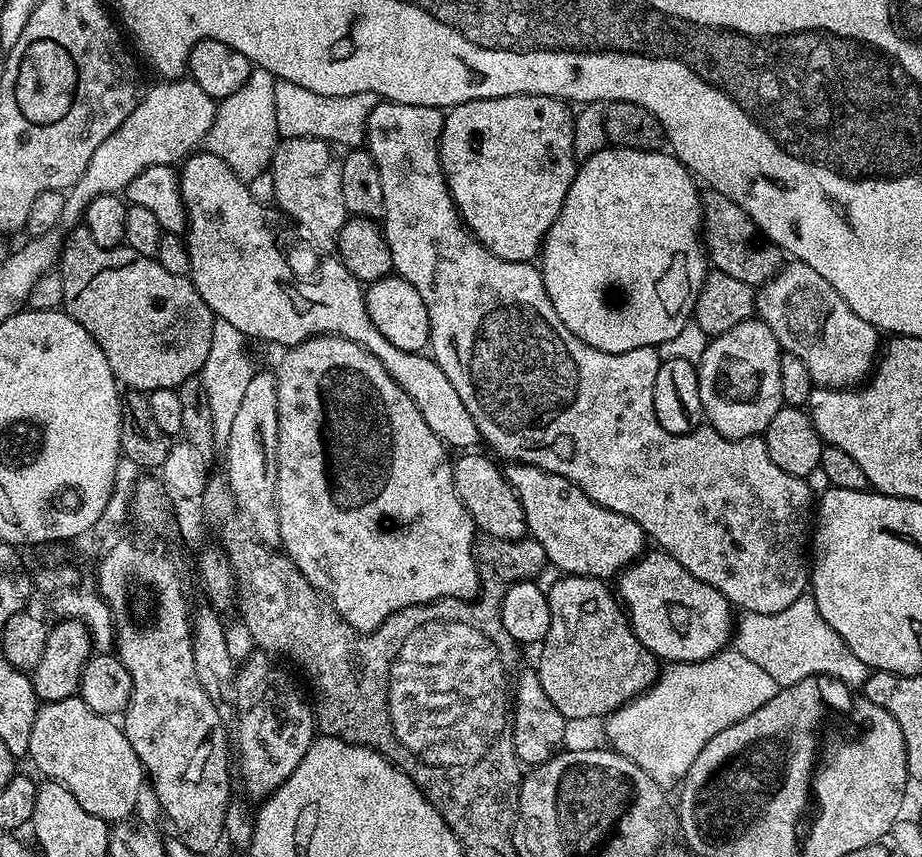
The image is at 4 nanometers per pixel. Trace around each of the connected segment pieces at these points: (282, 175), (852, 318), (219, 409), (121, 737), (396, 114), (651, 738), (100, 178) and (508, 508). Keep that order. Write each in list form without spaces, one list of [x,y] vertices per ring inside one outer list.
[[[314,137],[281,139],[280,143],[276,145],[276,153],[272,156],[270,171],[274,178],[275,207],[283,212],[289,220],[299,225],[305,233],[329,232],[329,237],[334,238],[342,230],[350,213],[346,210],[346,202],[342,202],[340,160],[330,149],[332,148],[327,140]]]
[[[789,259],[771,280],[759,285],[755,315],[770,326],[783,351],[802,360],[810,370],[813,385],[848,388],[865,383],[873,375],[882,352],[881,333],[870,322],[858,318],[842,302],[842,294],[801,260]]]
[[[220,317],[215,319],[210,353],[207,354],[199,377],[203,382],[203,389],[206,390],[207,401],[210,403],[214,435],[210,448],[218,458],[223,457],[226,446],[229,445],[231,424],[238,414],[239,407],[242,406],[243,395],[250,386],[250,380],[256,373],[256,366],[253,366],[246,352],[246,344],[248,344],[247,337],[244,337],[236,326],[231,326],[230,322]]]
[[[79,695],[71,696],[65,700],[49,700],[41,703],[36,709],[36,717],[34,718],[34,731],[30,734],[30,750],[28,751],[30,760],[36,763],[36,768],[41,772],[41,777],[57,780],[60,784],[66,786],[66,790],[70,790],[70,794],[74,794],[78,806],[82,806],[82,810],[86,810],[90,814],[94,814],[98,818],[109,822],[124,822],[129,819],[128,816],[136,808],[136,803],[140,800],[140,787],[145,787],[146,773],[143,764],[141,764],[138,754],[134,754],[134,750],[130,746],[130,742],[126,738],[123,727],[113,717],[99,716],[94,714],[94,710],[90,710],[90,706],[86,706],[86,702],[80,699]]]
[[[379,102],[369,116],[366,151],[374,158],[378,166],[378,178],[382,182],[382,227],[390,246],[395,275],[410,282],[410,286],[422,294],[422,302],[426,302],[426,310],[430,314],[430,355],[442,374],[450,378],[454,390],[458,390],[462,406],[470,410],[470,418],[474,418],[474,426],[478,426],[481,441],[485,445],[488,443],[497,457],[505,456],[505,461],[529,464],[558,474],[570,483],[577,484],[598,506],[606,506],[618,514],[626,514],[626,518],[634,518],[634,522],[642,526],[645,537],[652,539],[653,536],[656,539],[655,547],[659,551],[670,554],[670,558],[690,570],[694,578],[714,586],[714,590],[721,592],[729,604],[737,609],[758,614],[778,614],[778,610],[786,610],[790,602],[805,595],[810,584],[810,525],[814,520],[814,495],[807,488],[806,480],[794,474],[786,474],[786,470],[774,466],[763,435],[731,440],[718,434],[718,430],[711,426],[701,426],[686,434],[670,434],[662,430],[654,414],[654,378],[661,362],[659,351],[656,348],[635,348],[625,352],[603,352],[582,342],[570,330],[566,330],[566,322],[558,318],[546,294],[540,269],[535,263],[506,262],[506,258],[498,258],[464,227],[456,203],[448,192],[444,172],[440,169],[440,135],[444,129],[444,117],[445,113],[441,109],[430,106]]]
[[[725,649],[719,654],[711,656],[708,659],[699,660],[696,663],[671,663],[667,665],[665,671],[664,669],[657,675],[655,683],[651,685],[648,689],[645,689],[644,692],[635,697],[630,703],[623,704],[618,710],[611,713],[607,720],[606,724],[606,734],[610,740],[609,745],[615,750],[623,754],[624,756],[630,758],[636,765],[640,766],[658,784],[663,788],[670,788],[670,785],[673,786],[676,783],[679,783],[688,773],[690,766],[693,765],[694,759],[697,758],[698,754],[701,753],[702,747],[706,746],[706,743],[714,738],[716,734],[720,734],[722,730],[728,729],[734,723],[741,721],[742,718],[748,717],[758,710],[759,707],[764,706],[766,702],[770,702],[770,699],[774,698],[774,694],[779,688],[779,684],[774,682],[774,678],[770,677],[770,674],[766,673],[766,670],[761,669],[754,662],[751,662],[750,659],[746,658],[741,652],[737,652],[733,649]]]
[[[191,78],[164,80],[156,83],[160,84],[154,85],[149,92],[147,89],[141,95],[130,118],[126,118],[126,122],[122,122],[122,126],[118,126],[118,130],[114,130],[114,134],[110,134],[110,138],[106,138],[106,142],[102,142],[102,146],[98,146],[98,150],[94,150],[94,158],[90,158],[90,166],[86,166],[82,178],[78,178],[78,182],[67,189],[60,219],[60,223],[65,229],[71,230],[83,221],[86,206],[90,206],[90,202],[94,202],[94,198],[98,198],[102,194],[115,196],[123,193],[130,186],[130,182],[134,182],[134,178],[138,178],[138,174],[142,174],[142,170],[146,170],[150,166],[179,165],[207,141],[208,131],[210,126],[214,126],[216,117],[218,102],[215,98],[206,94],[206,90],[202,90],[202,86],[198,86]]]
[[[468,450],[463,454],[455,457],[452,473],[454,474],[454,490],[458,494],[458,498],[462,502],[462,506],[470,514],[473,524],[483,535],[493,536],[494,538],[506,538],[507,540],[523,540],[528,532],[528,523],[526,522],[526,514],[522,510],[522,506],[516,497],[516,491],[508,485],[501,465],[496,465],[497,461],[491,455],[479,456],[479,451]]]

